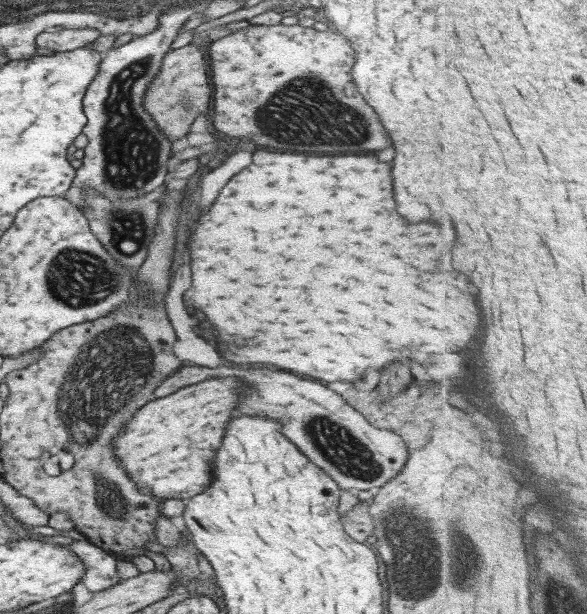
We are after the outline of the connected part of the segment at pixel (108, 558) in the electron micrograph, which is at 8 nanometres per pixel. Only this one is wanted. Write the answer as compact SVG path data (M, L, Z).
M58 540L58 544L71 549L71 552L83 563L80 583L88 591L102 591L120 583L115 576L116 557L88 543L87 540Z

